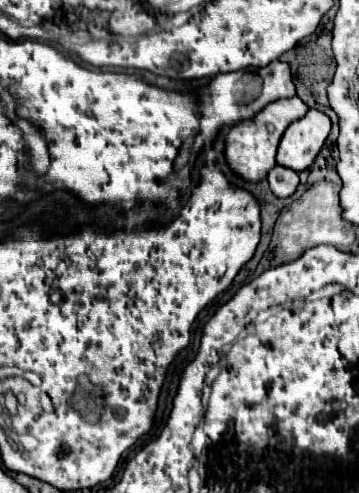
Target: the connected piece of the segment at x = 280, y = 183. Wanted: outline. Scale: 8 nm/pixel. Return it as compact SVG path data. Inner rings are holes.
M275 166L269 176L269 188L277 198L289 198L295 194L297 186L299 186L299 174L291 172L291 168L283 168L283 166Z

